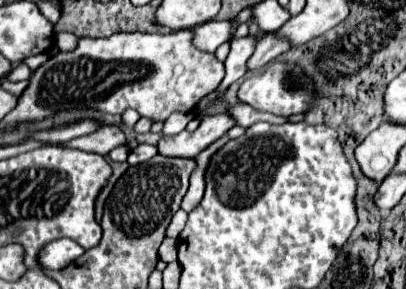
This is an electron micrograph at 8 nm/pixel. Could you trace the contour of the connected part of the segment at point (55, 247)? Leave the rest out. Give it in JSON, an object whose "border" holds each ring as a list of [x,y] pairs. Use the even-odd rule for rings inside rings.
{"border":[[[56,239],[52,241],[52,245],[46,245],[42,251],[44,253],[38,255],[38,261],[46,269],[62,269],[84,253],[84,249],[80,249],[80,245],[76,245],[70,239]]]}

